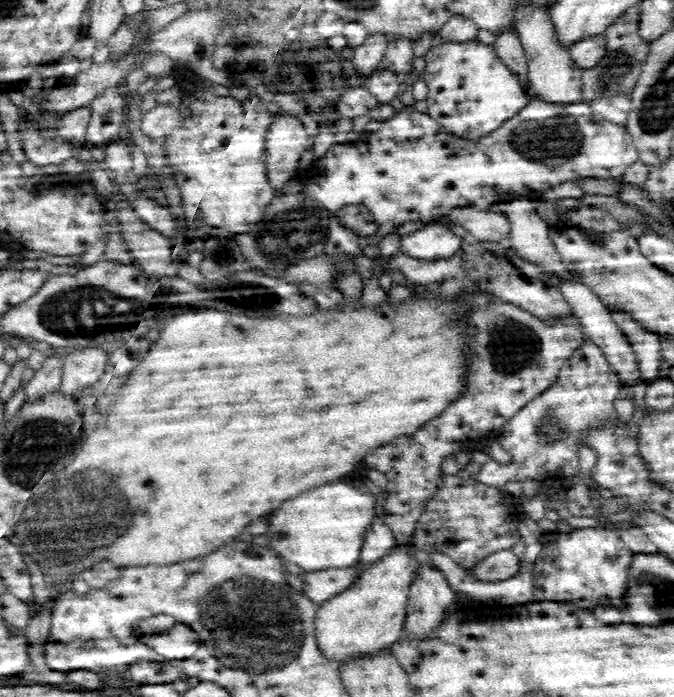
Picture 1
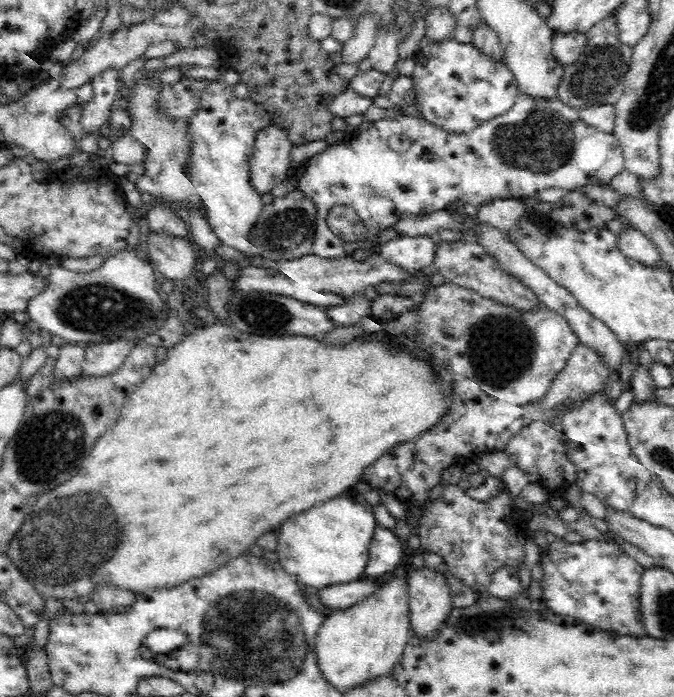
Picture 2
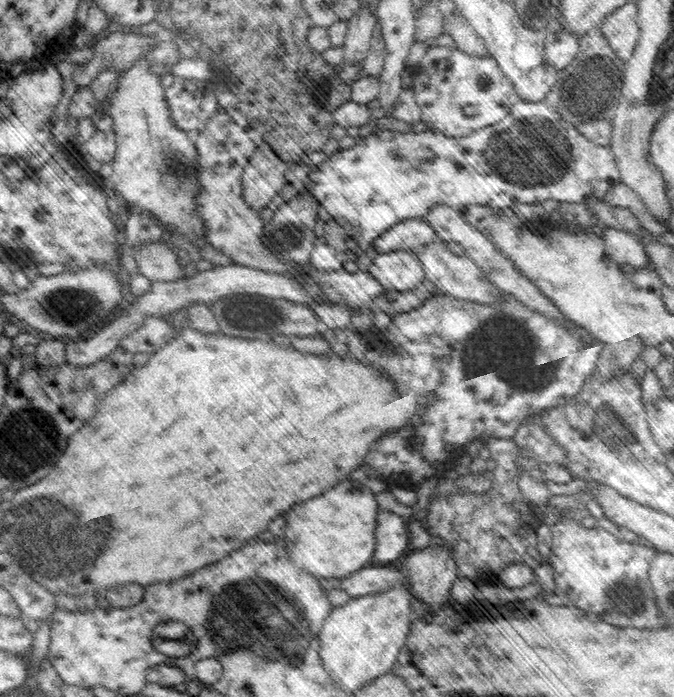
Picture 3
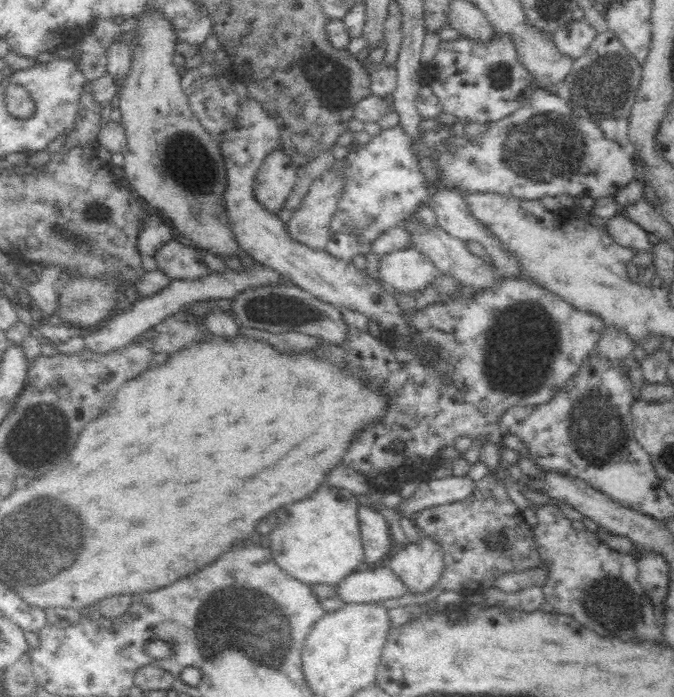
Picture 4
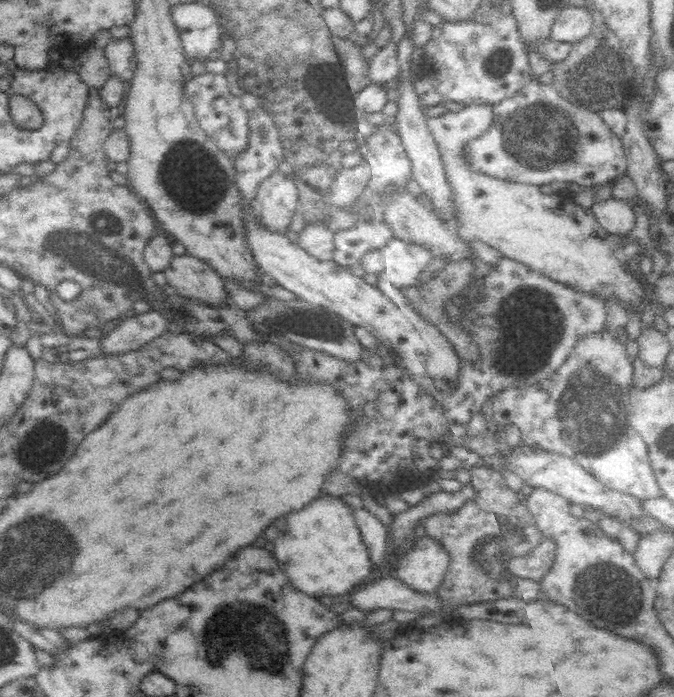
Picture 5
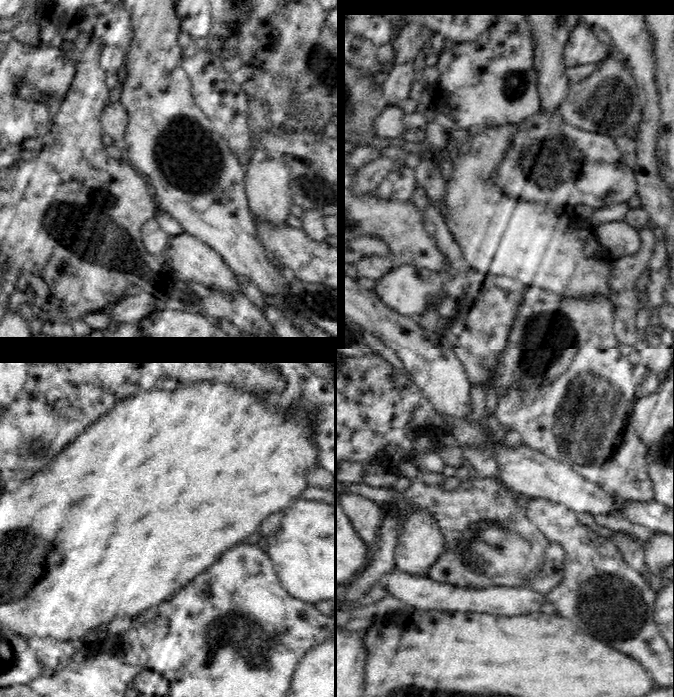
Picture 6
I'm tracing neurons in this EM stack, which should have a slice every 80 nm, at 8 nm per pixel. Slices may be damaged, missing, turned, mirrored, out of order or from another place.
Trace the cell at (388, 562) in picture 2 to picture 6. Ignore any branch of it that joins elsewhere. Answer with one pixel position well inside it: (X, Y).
(365, 516)

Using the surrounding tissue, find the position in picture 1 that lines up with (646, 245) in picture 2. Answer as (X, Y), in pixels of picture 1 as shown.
(660, 242)

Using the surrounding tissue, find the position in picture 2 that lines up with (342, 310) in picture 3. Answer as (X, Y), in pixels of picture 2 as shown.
(348, 299)

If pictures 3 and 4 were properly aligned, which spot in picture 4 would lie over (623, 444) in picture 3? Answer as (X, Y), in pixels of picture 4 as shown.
(608, 449)

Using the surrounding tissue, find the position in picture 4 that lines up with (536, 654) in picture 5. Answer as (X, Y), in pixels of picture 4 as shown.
(532, 643)

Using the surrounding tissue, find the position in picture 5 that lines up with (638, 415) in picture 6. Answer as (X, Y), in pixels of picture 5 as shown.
(636, 404)

